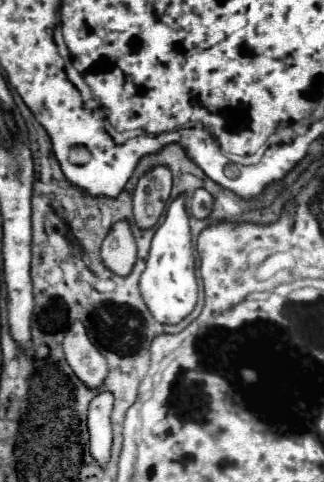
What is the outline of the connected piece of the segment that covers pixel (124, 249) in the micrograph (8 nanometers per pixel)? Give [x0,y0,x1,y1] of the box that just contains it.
[102,221,136,275]

